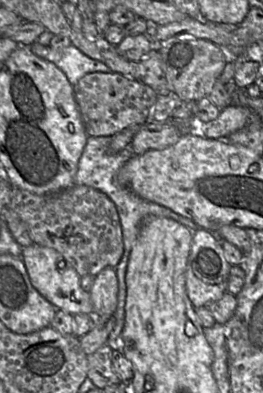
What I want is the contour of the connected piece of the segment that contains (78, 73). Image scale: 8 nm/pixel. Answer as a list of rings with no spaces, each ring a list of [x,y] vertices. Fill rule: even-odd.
[[[35,41],[29,47],[38,57],[54,63],[66,75],[72,86],[87,73],[112,72],[104,63],[90,58],[72,44],[61,50],[54,50]]]

